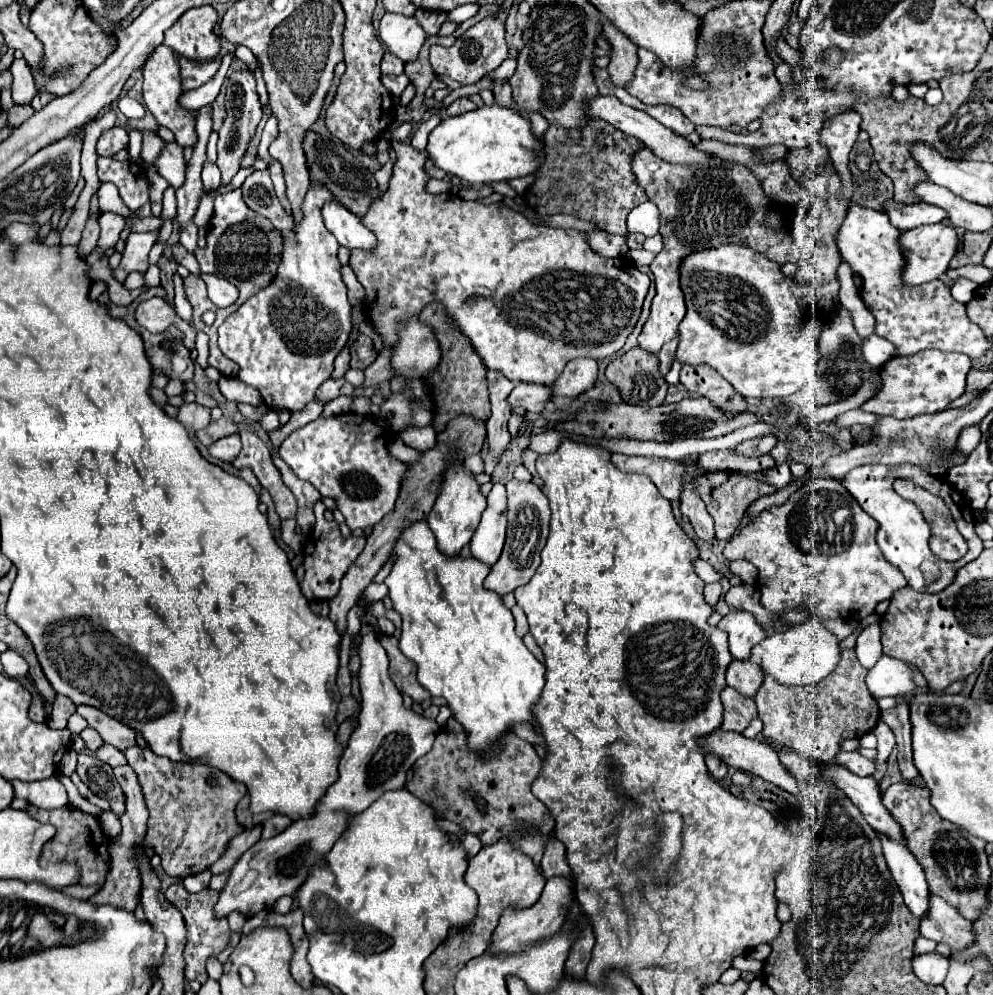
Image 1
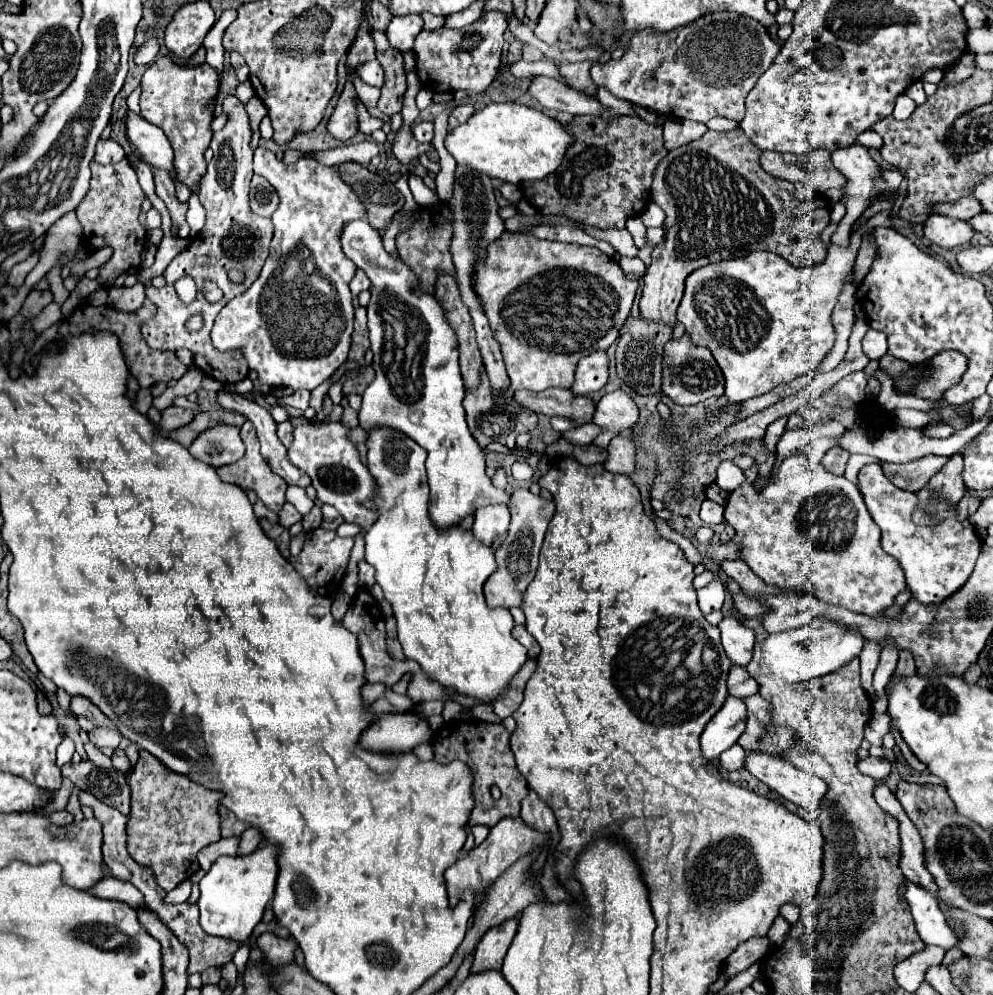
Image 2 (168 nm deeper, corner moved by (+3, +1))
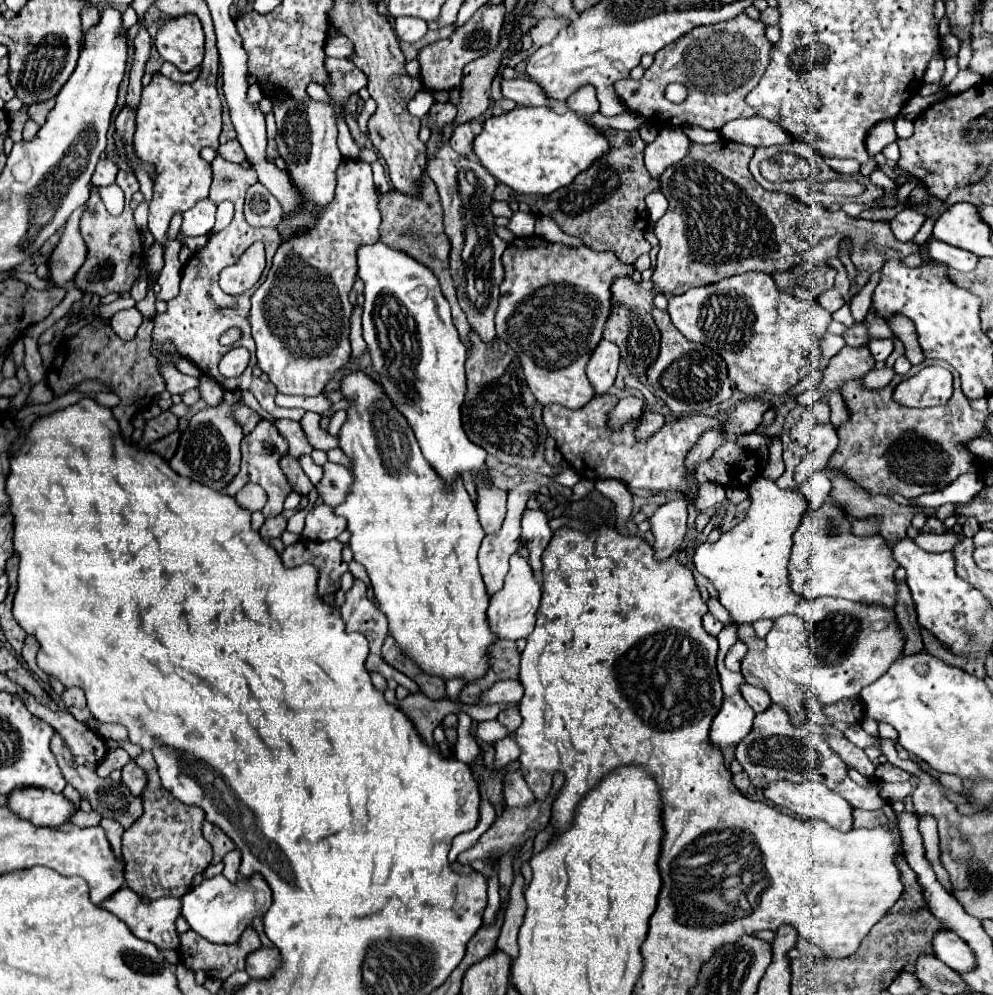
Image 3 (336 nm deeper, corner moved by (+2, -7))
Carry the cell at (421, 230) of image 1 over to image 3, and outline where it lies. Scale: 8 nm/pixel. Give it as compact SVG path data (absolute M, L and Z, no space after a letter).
M518 237L512 241L502 263L506 277L500 285L500 305L496 311L496 335L506 339L522 361L524 377L534 397L542 403L558 403L568 409L584 407L592 397L594 389L586 377L586 359L602 339L602 327L608 319L610 307L610 285L616 275L630 275L635 267L624 265L612 253L598 253L588 247L568 247L562 243L550 243L542 237Z

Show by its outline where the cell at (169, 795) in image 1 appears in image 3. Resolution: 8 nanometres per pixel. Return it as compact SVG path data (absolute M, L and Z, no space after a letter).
M142 751L134 761L146 771L148 787L142 795L142 817L122 835L126 885L138 895L146 895L150 899L180 897L184 891L190 891L192 877L202 873L212 861L212 847L202 837L204 811L200 811L200 807L180 803L170 791L162 787L150 751Z

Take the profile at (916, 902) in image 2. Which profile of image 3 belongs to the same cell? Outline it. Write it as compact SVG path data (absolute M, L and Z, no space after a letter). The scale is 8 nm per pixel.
M952 931L936 933L934 955L958 973L966 973L966 971L972 971L976 967L976 959L974 959L972 949L966 945L966 941L962 941Z

